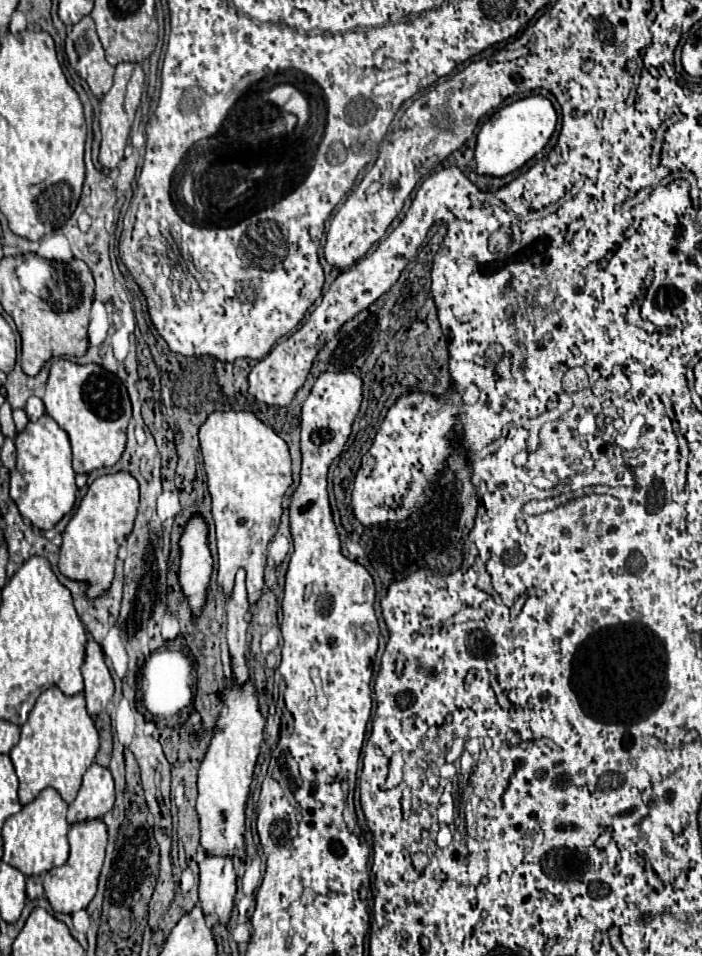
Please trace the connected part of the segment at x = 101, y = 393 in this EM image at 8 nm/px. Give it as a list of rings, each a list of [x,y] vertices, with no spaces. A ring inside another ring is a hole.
[[[66,359],[54,361],[54,365],[50,369],[48,383],[44,387],[42,401],[44,401],[46,413],[70,437],[70,443],[72,443],[72,467],[74,467],[76,473],[90,473],[94,469],[116,465],[116,461],[124,453],[126,427],[128,427],[130,417],[132,417],[132,407],[130,407],[126,387],[120,383],[120,379],[114,373],[104,371],[100,365],[76,365],[76,363],[66,361]]]

